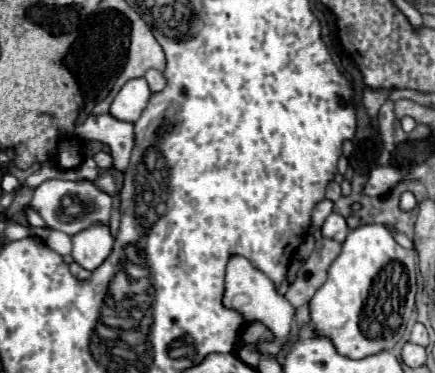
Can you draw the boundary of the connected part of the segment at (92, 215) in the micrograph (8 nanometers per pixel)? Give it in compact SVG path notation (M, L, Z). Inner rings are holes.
M51 178L39 184L33 190L33 198L29 206L45 220L49 228L61 230L69 236L75 232L81 232L83 228L89 228L95 222L109 224L109 214L111 214L111 196L101 192L93 182L89 180L79 180L79 182L69 182L69 180L59 180Z

